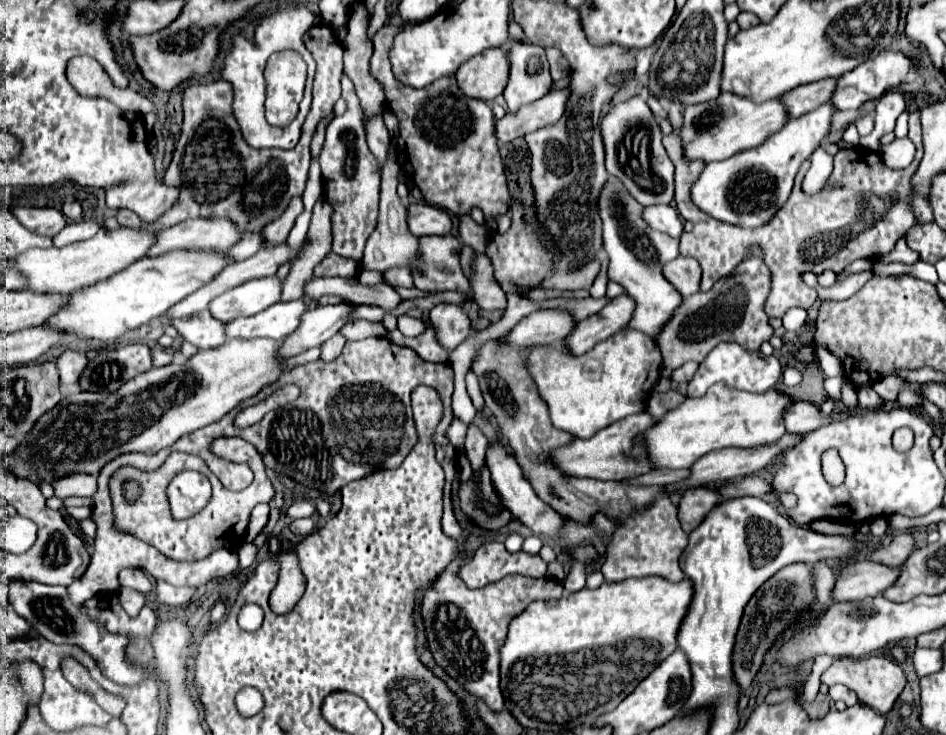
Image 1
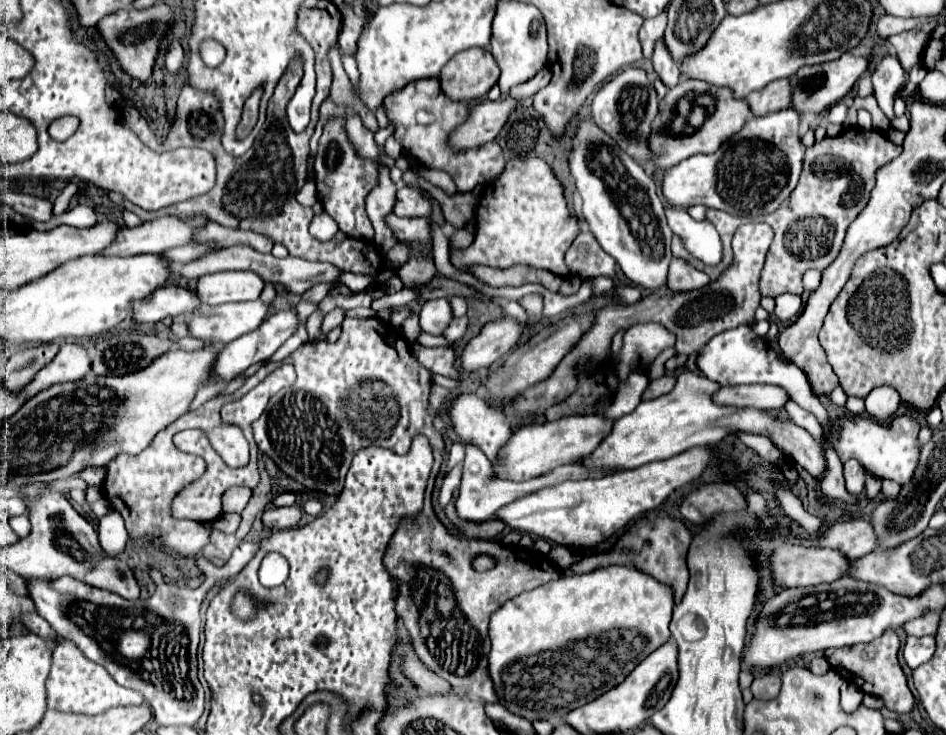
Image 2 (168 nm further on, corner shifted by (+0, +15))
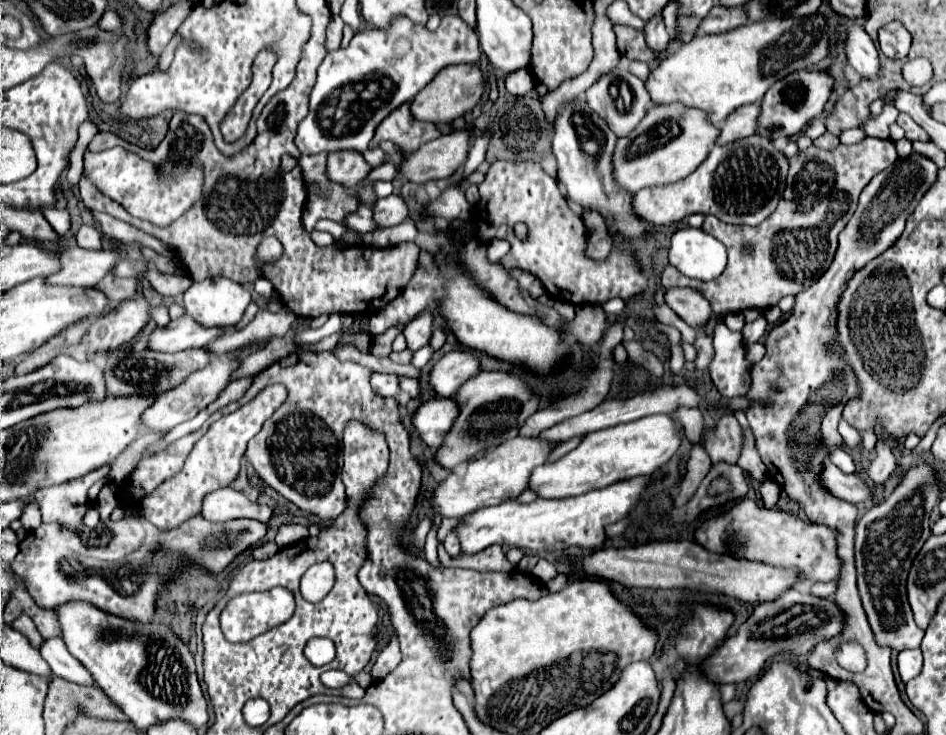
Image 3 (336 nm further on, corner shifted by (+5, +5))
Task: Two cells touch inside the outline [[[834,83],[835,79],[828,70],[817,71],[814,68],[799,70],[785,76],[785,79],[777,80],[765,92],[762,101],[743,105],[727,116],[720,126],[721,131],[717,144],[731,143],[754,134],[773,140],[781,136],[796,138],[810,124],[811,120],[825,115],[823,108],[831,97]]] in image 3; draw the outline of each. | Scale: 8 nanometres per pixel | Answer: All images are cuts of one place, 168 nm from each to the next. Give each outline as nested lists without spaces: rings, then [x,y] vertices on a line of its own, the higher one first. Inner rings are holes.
[[[814,68],[799,70],[785,76],[785,79],[777,80],[765,92],[761,101],[761,114],[756,134],[773,140],[781,136],[796,138],[810,124],[811,120],[825,115],[823,108],[831,97],[834,83],[835,79],[828,70],[817,71]]]
[[[761,101],[748,103],[732,111],[720,126],[718,145],[731,143],[756,134],[758,119],[761,114]]]

